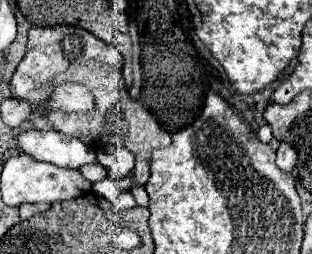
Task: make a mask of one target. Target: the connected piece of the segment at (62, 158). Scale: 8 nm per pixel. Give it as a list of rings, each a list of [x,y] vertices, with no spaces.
[[[26,130],[16,138],[20,152],[28,154],[34,160],[50,162],[62,168],[80,168],[96,160],[96,152],[80,142],[78,138],[64,136],[56,130]]]

